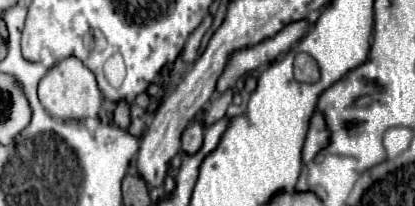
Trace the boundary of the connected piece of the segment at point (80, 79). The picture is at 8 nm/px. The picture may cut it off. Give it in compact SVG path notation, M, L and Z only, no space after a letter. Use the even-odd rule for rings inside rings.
M63 58L59 64L55 64L39 82L39 100L43 108L49 112L53 118L88 118L95 120L101 110L101 90L97 88L95 76L89 68L83 66L81 60L77 58Z

